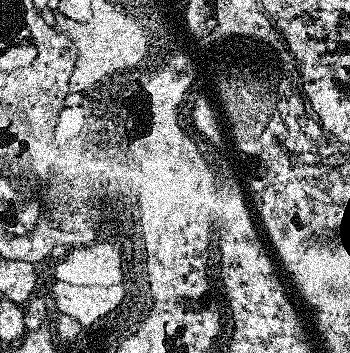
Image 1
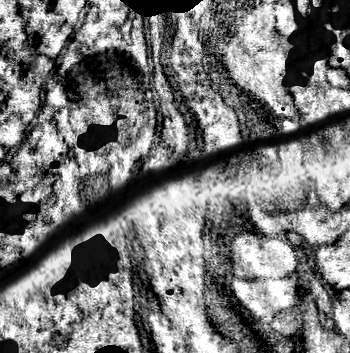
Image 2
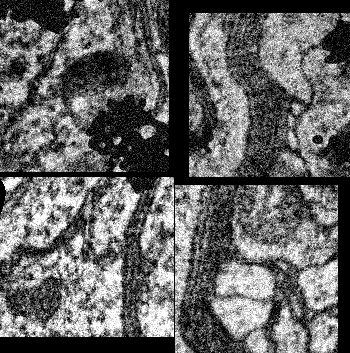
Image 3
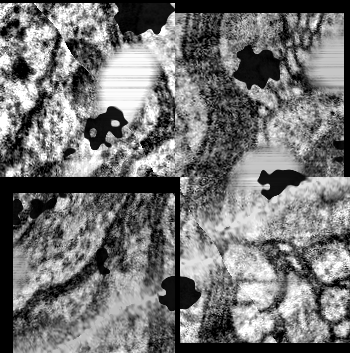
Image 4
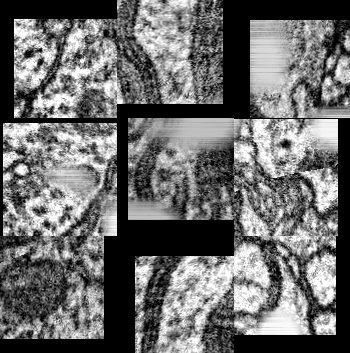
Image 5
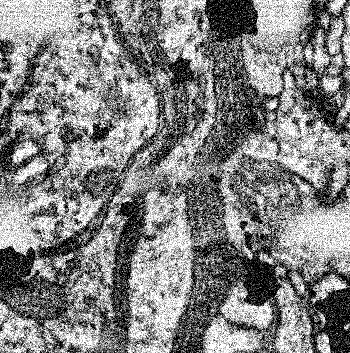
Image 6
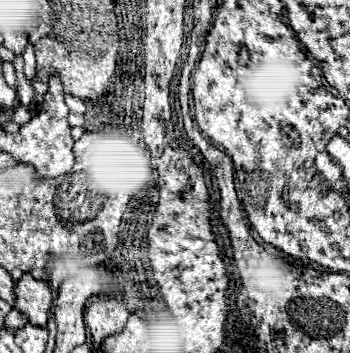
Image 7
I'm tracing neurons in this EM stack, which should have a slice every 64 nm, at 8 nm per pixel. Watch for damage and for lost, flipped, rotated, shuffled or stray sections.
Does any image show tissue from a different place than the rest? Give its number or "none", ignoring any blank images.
none

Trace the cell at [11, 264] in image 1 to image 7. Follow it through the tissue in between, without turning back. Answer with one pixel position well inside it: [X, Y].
[33, 296]

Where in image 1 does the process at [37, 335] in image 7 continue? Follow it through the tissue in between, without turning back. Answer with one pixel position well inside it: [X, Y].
[8, 316]

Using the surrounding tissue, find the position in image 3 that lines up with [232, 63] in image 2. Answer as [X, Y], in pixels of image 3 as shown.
[260, 46]

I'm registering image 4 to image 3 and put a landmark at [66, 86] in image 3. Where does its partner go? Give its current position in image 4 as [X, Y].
[69, 89]

